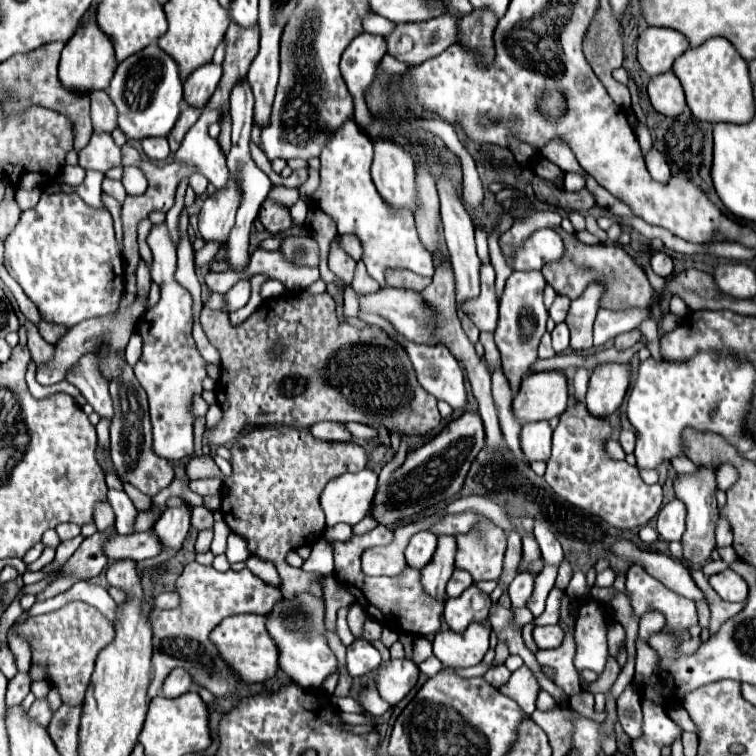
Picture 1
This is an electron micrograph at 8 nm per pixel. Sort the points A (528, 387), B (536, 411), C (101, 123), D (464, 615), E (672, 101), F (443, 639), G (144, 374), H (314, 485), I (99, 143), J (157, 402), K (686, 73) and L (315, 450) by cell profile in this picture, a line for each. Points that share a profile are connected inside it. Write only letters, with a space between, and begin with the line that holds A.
A B
C
D
E
F
G J
H L
I
K

